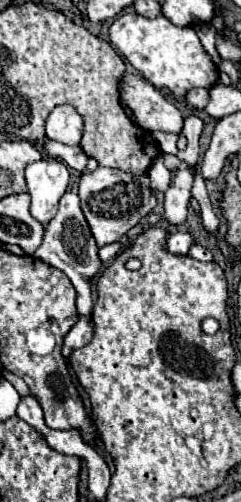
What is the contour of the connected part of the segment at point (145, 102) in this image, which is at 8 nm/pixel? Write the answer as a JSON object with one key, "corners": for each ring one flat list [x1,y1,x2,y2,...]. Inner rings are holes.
{"corners":[[124,73,118,85,122,103,130,107,132,117,136,117,142,129,162,133,178,133,182,129,182,113,150,81,134,73]]}

